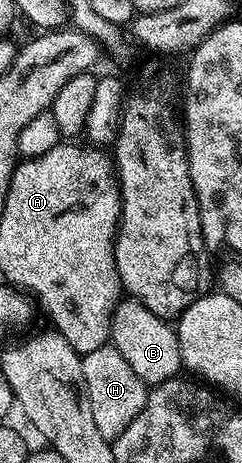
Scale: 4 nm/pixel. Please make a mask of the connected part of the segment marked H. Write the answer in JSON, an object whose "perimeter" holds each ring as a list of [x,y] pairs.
{"perimeter":[[[109,344],[102,348],[94,348],[94,352],[83,355],[82,372],[86,380],[86,392],[90,396],[90,412],[94,412],[94,425],[99,434],[108,442],[115,442],[126,428],[142,412],[142,408],[148,399],[149,387],[144,381],[126,364],[122,352],[118,352],[115,346]]]}

